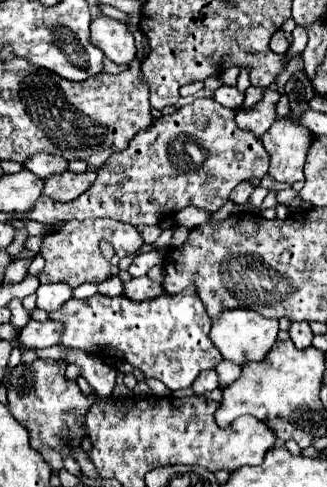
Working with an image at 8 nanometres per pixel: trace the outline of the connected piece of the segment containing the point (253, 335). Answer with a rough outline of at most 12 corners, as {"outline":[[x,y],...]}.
{"outline":[[226,310],[210,338],[224,360],[264,360],[279,321]]}

